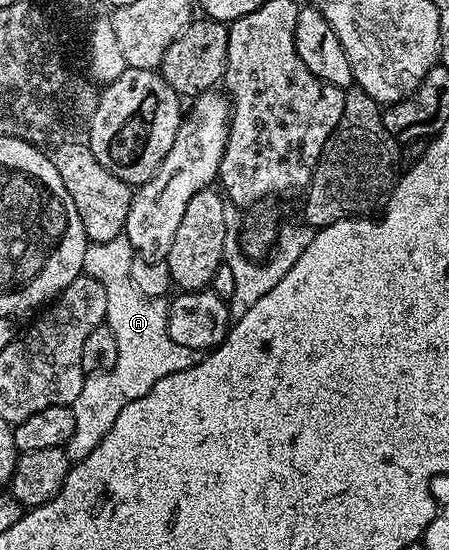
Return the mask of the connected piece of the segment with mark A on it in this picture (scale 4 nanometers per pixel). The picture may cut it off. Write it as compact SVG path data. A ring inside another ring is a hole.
M125 234L117 235L112 241L90 243L84 253L83 272L100 281L108 296L104 323L116 337L118 356L112 370L103 371L100 375L86 375L82 380L80 397L76 397L72 405L76 429L64 448L71 464L84 461L84 457L88 457L88 453L104 441L104 433L112 429L124 405L136 401L136 397L144 397L144 393L148 393L156 381L168 377L168 373L180 373L180 369L188 369L196 362L196 352L172 341L168 331L170 317L167 300L145 295L136 289L130 276L130 261L135 255Z

